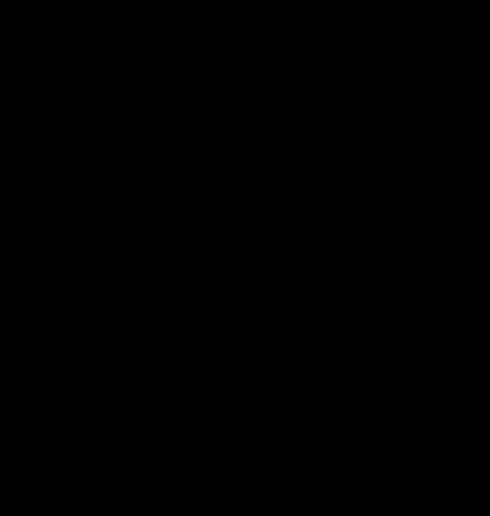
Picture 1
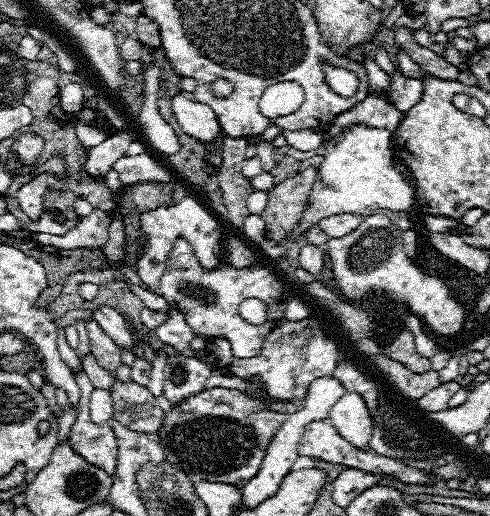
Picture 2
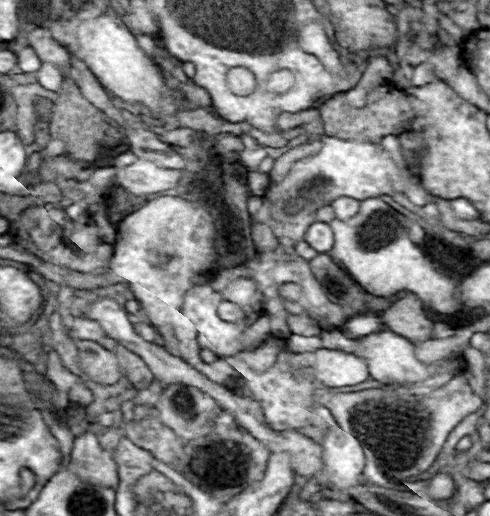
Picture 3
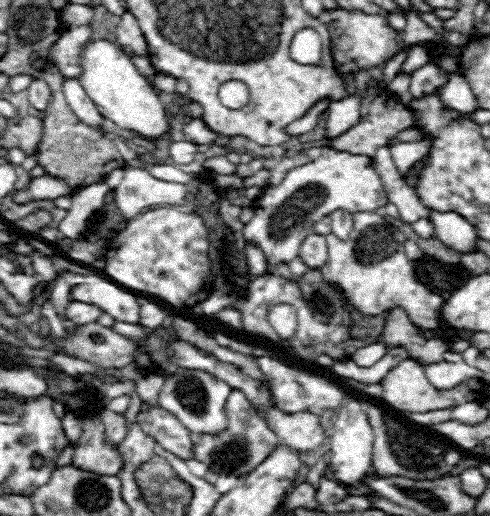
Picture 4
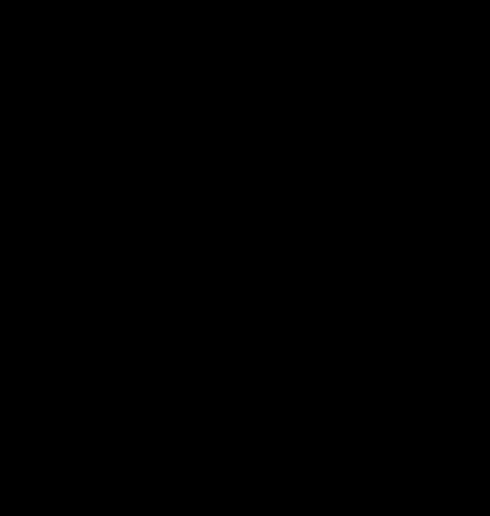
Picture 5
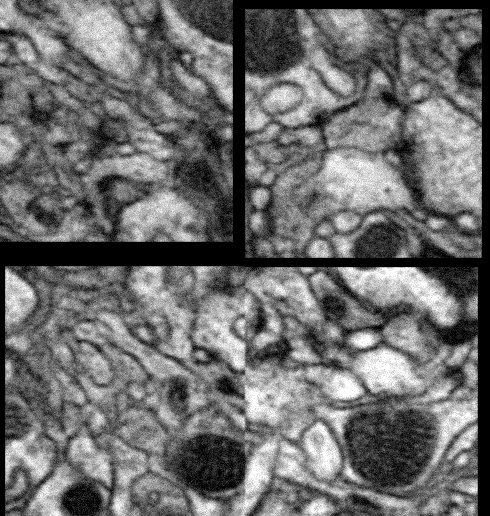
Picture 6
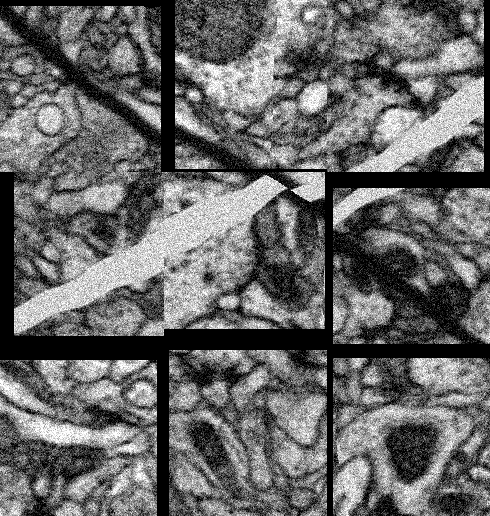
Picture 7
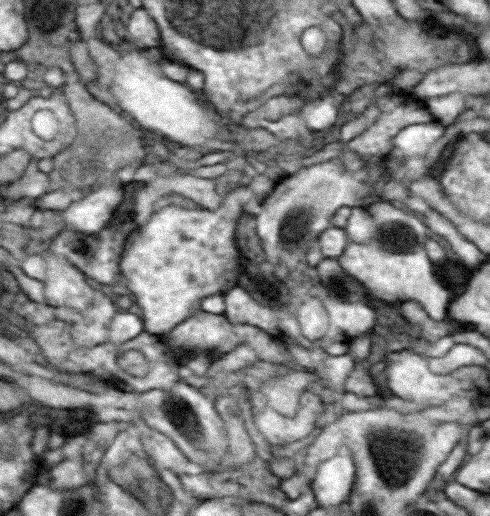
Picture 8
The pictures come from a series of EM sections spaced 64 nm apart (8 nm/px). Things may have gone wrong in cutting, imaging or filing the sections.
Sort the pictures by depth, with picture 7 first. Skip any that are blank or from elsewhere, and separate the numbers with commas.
7, 8, 4, 3, 6, 2

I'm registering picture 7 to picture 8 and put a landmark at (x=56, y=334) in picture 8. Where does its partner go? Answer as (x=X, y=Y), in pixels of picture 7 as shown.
(x=61, y=367)

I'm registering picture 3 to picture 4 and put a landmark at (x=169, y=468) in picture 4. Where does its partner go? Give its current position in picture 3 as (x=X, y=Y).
(x=164, y=479)

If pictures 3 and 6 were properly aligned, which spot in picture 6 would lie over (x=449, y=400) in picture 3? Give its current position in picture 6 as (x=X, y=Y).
(x=447, y=415)

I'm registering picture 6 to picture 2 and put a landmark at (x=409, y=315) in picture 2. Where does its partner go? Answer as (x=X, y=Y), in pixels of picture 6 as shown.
(x=413, y=306)

